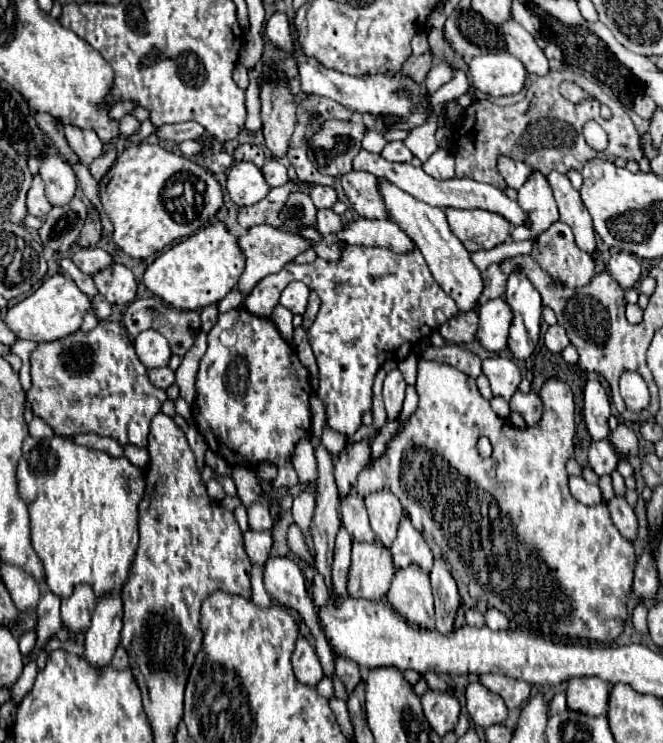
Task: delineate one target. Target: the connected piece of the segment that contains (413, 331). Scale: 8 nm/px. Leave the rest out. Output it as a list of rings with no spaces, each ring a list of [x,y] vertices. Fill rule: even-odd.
[[[347,246],[343,258],[345,260],[339,264],[321,258],[313,264],[289,262],[277,274],[263,278],[251,290],[251,296],[243,298],[243,308],[255,316],[269,318],[283,288],[293,280],[305,282],[319,294],[321,310],[307,332],[319,366],[317,396],[323,400],[327,424],[337,432],[353,436],[361,426],[361,416],[371,410],[373,378],[383,362],[403,360],[421,338],[431,336],[459,310],[433,280],[427,262],[417,248],[407,254],[396,254],[387,248]]]

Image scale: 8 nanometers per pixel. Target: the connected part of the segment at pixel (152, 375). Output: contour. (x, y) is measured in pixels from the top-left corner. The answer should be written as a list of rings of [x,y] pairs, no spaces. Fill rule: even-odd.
[[[169,366],[155,368],[155,370],[149,370],[149,380],[151,380],[153,386],[167,390],[175,382],[175,372]]]

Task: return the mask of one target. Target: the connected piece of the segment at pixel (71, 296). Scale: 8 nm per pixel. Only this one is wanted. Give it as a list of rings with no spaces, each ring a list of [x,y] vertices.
[[[55,274],[47,278],[39,290],[35,290],[31,296],[9,308],[5,316],[5,324],[17,334],[21,340],[35,340],[35,342],[53,342],[61,340],[63,336],[69,336],[81,328],[83,316],[87,312],[93,312],[93,302],[87,294],[83,294],[77,284],[67,278],[65,274]]]

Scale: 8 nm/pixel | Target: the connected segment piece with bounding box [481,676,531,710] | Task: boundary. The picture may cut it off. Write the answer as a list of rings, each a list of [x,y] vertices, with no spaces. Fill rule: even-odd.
[[[499,676],[499,678],[481,678],[481,682],[495,694],[499,694],[507,708],[519,708],[521,704],[525,704],[529,700],[529,692],[531,686],[523,680],[513,680],[507,676]]]

